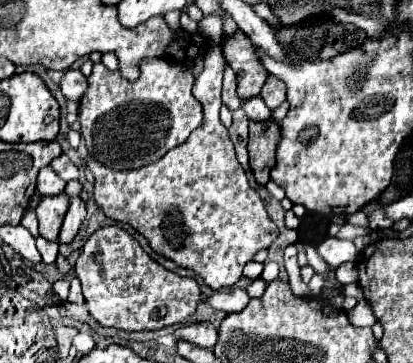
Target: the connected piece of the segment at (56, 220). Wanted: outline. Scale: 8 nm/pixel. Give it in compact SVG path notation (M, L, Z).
M65 193L43 197L41 203L35 207L35 213L39 217L39 235L49 241L57 241L67 209L69 209L69 197Z

